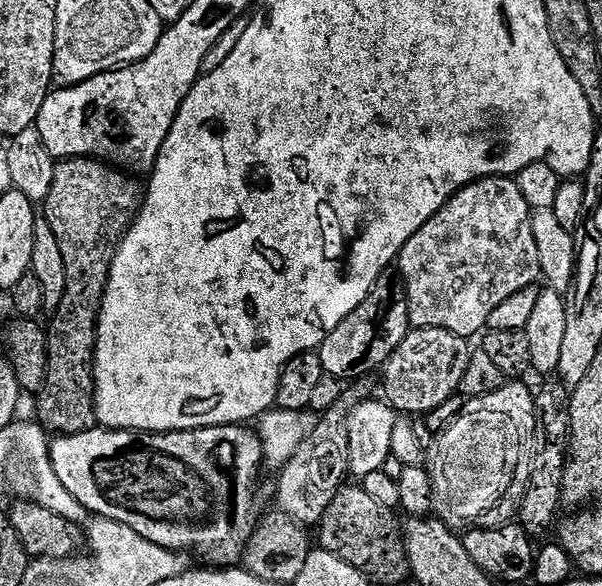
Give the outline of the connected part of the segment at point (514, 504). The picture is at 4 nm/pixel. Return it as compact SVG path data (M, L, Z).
M509 381L506 382L504 387L500 387L495 393L487 393L483 397L478 399L469 399L466 402L465 407L462 409L461 414L457 418L449 423L447 428L440 432L434 438L431 444L431 450L427 455L427 470L431 481L433 482L433 511L436 512L446 524L454 525L453 523L469 523L470 528L475 527L502 527L504 523L510 522L518 514L518 507L520 501L524 496L525 484L529 479L528 470L523 469L526 464L530 462L531 458L531 444L533 441L533 431L536 429L536 405L534 403L534 392L528 391L524 387L524 382L521 381Z

